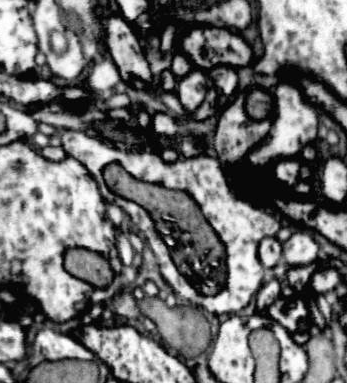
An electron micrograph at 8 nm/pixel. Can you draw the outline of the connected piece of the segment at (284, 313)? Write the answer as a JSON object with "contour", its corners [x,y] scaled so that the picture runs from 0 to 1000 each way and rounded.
{"contour":[[[807,775],[801,786],[790,786],[772,802],[772,822],[790,838],[801,838],[813,854],[824,854],[853,896],[876,901],[893,885],[888,869],[859,869],[859,843],[888,828],[888,796],[882,796],[876,781],[865,781],[865,775],[836,775],[836,781]]]}

